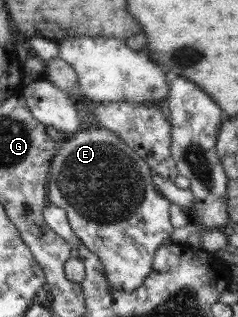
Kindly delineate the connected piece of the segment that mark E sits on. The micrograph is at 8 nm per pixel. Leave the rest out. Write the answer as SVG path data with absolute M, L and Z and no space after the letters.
M86 125L83 130L64 141L58 150L52 162L47 188L50 203L67 211L72 229L81 243L100 257L114 290L132 292L145 285L145 281L154 272L156 252L164 243L170 243L169 237L174 231L174 225L170 223L172 202L160 193L153 180L153 169L137 150L108 128Z

